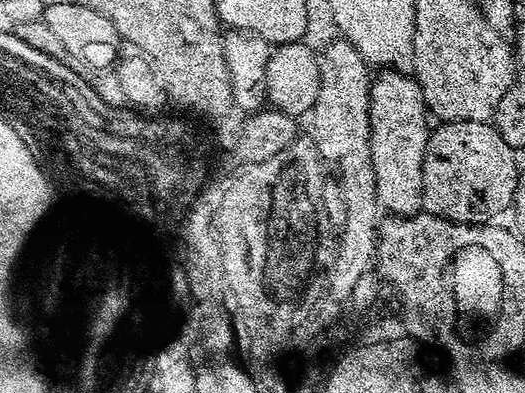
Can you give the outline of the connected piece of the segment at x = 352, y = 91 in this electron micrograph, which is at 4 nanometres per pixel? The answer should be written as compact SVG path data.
M335 38L318 59L320 89L305 122L319 155L328 165L339 167L337 179L345 194L345 226L339 233L340 254L334 268L334 283L331 283L334 299L343 306L350 301L353 286L361 274L372 267L381 219L377 182L369 154L369 94L373 76L359 51L342 38Z

